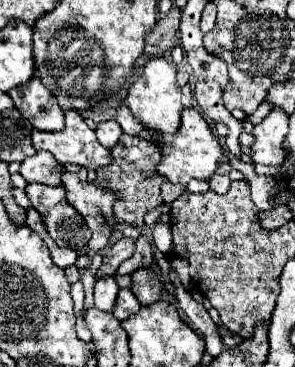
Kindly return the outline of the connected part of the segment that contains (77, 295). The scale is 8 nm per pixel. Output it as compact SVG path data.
M77 281L75 284L71 285L71 297L74 303L73 313L77 318L84 308L85 300L85 293L81 281Z

